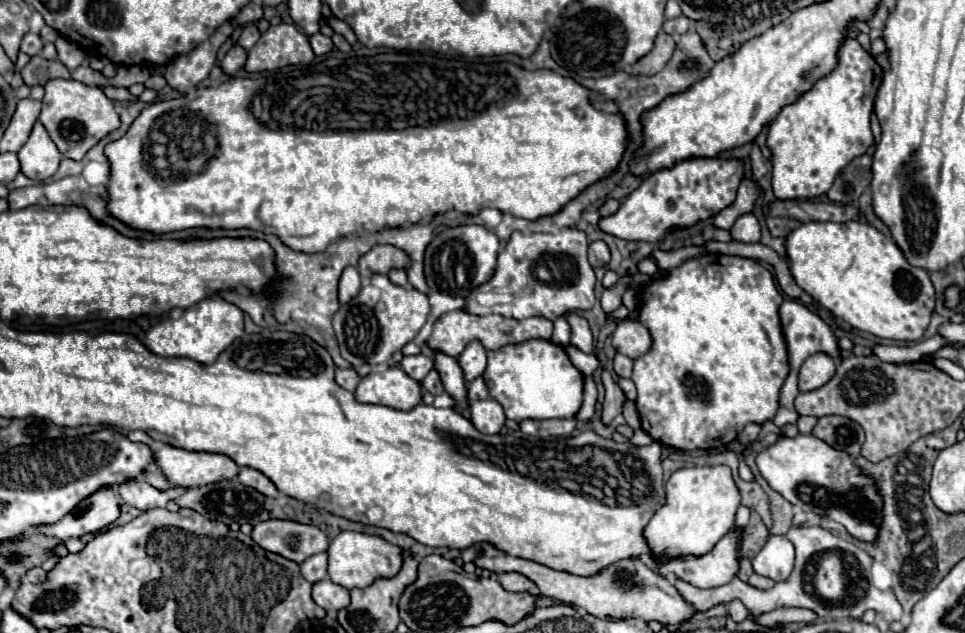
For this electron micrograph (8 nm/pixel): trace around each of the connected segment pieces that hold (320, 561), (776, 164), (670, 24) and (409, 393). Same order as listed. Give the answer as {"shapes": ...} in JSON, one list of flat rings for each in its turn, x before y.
{"shapes":[[[316,553,312,557,308,557,302,565,300,565,302,577,310,583,318,583,322,579,328,577,328,553]],[[848,37,838,51,838,67,832,71,832,75,820,79,808,93,804,93,796,103,786,105,778,117,768,127,768,147,772,151,772,191,778,201,794,201,794,199,812,199,824,195,836,175,854,159,866,153,866,149,872,145,874,137,870,131,870,115,874,109,874,99,878,93,878,87,882,83,882,67,876,63,876,59,860,47,860,43,852,37]],[[684,15,664,21,664,31,670,33,670,35,682,35,682,33,688,31,688,27,690,27,690,19,684,17]],[[386,367,382,371,368,373,364,379,360,379,354,397,360,403,376,403,400,411,422,403,420,383,398,367]]]}

